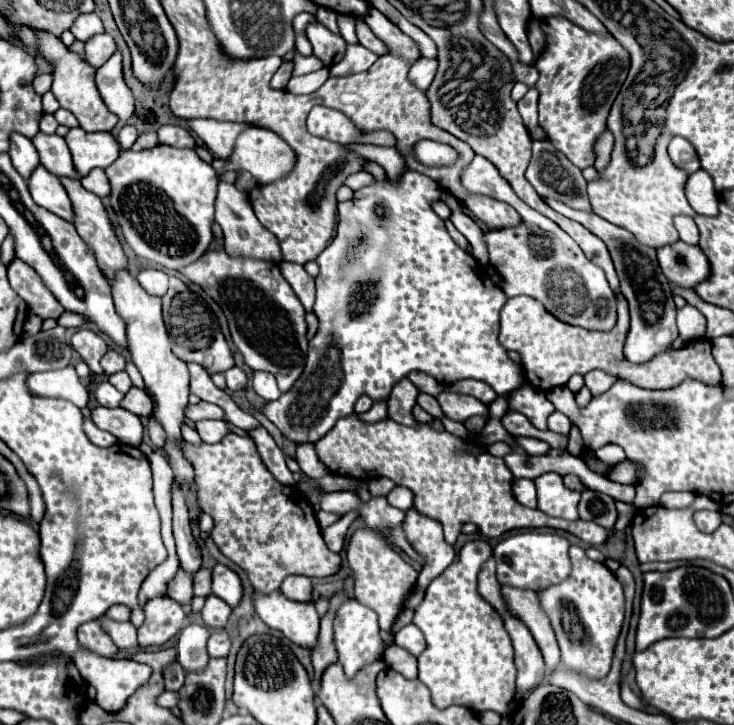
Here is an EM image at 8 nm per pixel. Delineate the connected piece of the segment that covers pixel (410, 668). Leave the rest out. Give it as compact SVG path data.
M389 646L385 652L385 662L389 668L393 668L395 672L403 674L409 680L417 678L417 658L411 656L407 650L399 648L399 646Z

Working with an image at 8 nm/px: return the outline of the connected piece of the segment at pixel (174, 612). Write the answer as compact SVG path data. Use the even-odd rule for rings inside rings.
M169 596L151 598L145 608L145 622L139 628L139 646L163 646L169 642L181 628L185 620L185 612L179 602Z

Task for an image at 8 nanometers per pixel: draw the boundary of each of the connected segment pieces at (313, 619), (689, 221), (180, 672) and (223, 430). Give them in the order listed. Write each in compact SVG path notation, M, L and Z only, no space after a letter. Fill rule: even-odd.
M255 592L255 610L269 628L283 632L297 646L307 650L317 646L319 614L313 602L291 602L281 592L267 596Z
M677 216L677 232L681 236L683 242L691 242L697 244L699 242L699 232L697 232L697 224L693 222L693 218L689 216Z
M175 662L171 668L165 672L165 686L168 691L178 691L185 681L185 672L179 662Z
M201 420L195 424L195 428L197 428L199 436L203 438L203 442L207 442L207 444L215 444L231 432L227 420Z

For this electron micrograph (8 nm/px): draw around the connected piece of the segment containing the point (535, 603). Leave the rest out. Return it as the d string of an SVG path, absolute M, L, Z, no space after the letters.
M503 588L503 596L507 596L509 610L527 624L543 656L559 656L555 632L551 628L551 622L545 610L539 604L537 592L519 590L519 588Z

